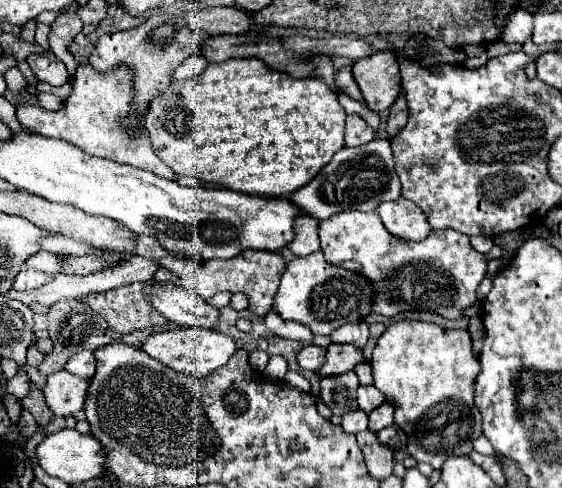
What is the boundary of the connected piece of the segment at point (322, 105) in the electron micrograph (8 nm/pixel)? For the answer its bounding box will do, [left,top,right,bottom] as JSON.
[145,57,347,197]

